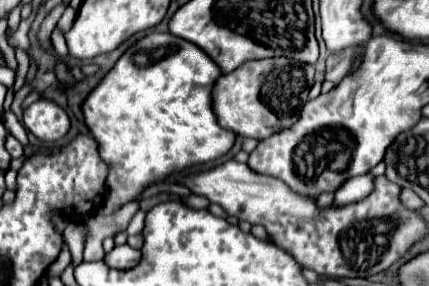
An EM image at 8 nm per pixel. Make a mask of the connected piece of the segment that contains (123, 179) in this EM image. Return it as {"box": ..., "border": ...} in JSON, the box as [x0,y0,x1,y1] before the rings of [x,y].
{"box":[81,32,235,214],"border":[[[153,32],[127,48],[103,80],[87,94],[81,104],[85,124],[99,144],[101,160],[109,166],[107,194],[105,204],[101,206],[103,214],[111,214],[117,206],[131,202],[149,184],[163,182],[175,172],[211,162],[229,152],[235,142],[235,134],[219,128],[209,100],[211,84],[217,74],[221,74],[221,70],[195,44],[173,34]]]}

